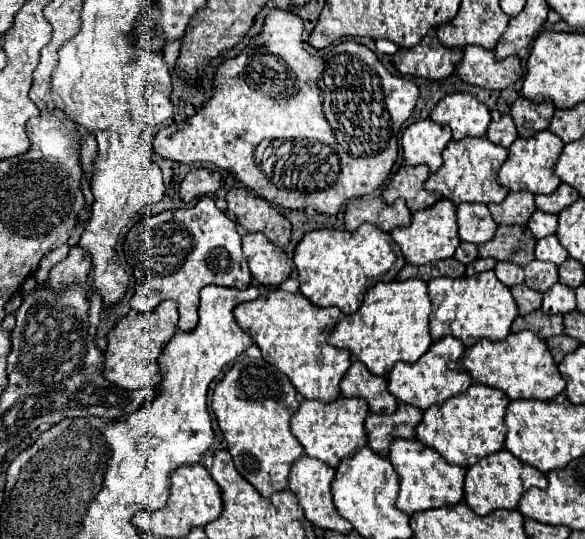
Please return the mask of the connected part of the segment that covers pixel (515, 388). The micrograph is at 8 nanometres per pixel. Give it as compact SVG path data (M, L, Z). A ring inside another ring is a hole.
M531 331L511 333L503 341L489 341L479 339L473 347L465 351L463 365L471 371L473 381L497 387L505 391L509 399L539 399L549 401L557 397L565 389L565 379L561 377L547 345Z

